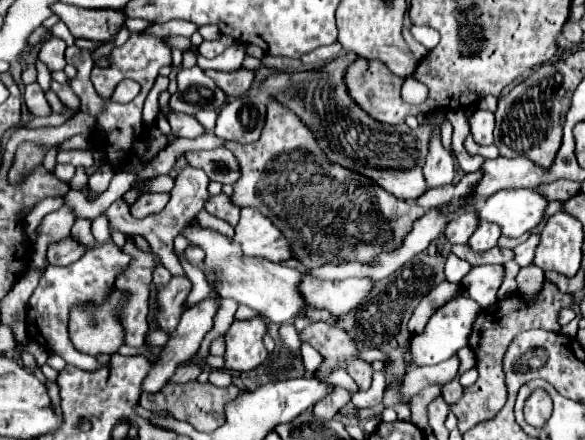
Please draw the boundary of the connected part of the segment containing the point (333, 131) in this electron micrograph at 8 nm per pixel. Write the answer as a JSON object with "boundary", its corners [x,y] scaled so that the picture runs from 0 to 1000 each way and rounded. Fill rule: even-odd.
{"boundary":[[[588,118],[544,159],[465,164],[444,195],[444,209],[468,218],[503,259],[509,259],[513,273],[540,305],[544,327],[557,345],[564,368],[605,382],[680,450],[711,455],[732,432],[721,400],[725,350],[718,345],[718,336],[732,336],[735,291],[718,282],[711,295],[701,295],[694,282],[653,282],[632,268],[619,245],[612,245],[591,214],[588,195],[588,159],[609,132],[612,127],[602,118]]]}

